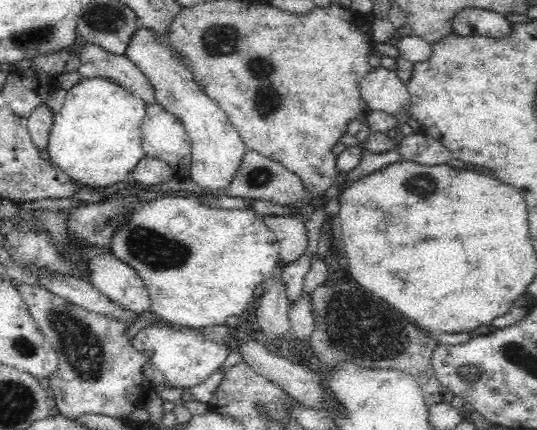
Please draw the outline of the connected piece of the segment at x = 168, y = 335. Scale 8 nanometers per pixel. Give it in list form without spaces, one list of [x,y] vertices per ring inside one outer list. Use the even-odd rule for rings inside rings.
[[[146,326],[131,338],[133,349],[144,354],[147,362],[153,364],[157,370],[161,370],[166,382],[172,387],[188,387],[189,389],[201,382],[210,380],[210,375],[215,375],[217,368],[223,366],[229,347],[225,342],[209,341],[209,338],[201,337],[199,331],[169,329],[169,327]]]

